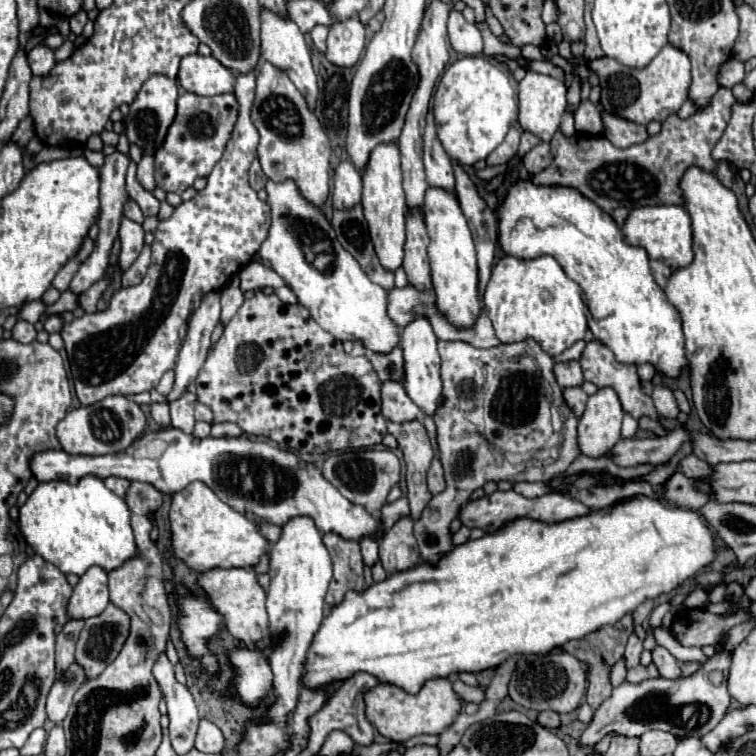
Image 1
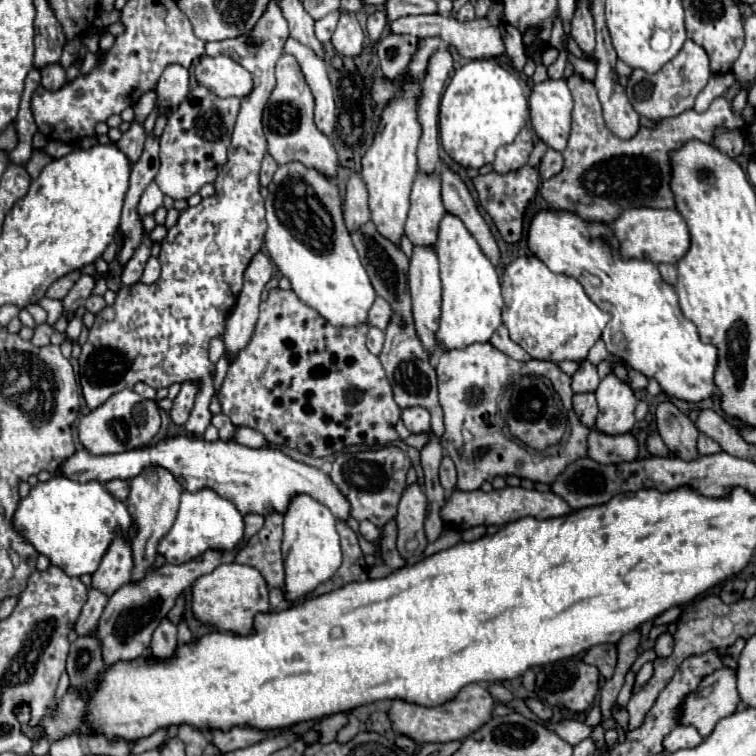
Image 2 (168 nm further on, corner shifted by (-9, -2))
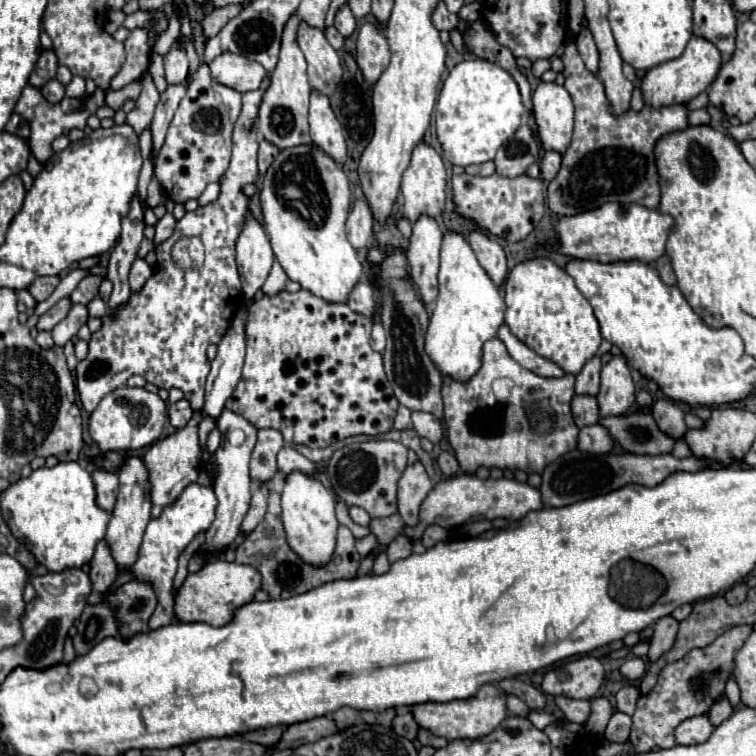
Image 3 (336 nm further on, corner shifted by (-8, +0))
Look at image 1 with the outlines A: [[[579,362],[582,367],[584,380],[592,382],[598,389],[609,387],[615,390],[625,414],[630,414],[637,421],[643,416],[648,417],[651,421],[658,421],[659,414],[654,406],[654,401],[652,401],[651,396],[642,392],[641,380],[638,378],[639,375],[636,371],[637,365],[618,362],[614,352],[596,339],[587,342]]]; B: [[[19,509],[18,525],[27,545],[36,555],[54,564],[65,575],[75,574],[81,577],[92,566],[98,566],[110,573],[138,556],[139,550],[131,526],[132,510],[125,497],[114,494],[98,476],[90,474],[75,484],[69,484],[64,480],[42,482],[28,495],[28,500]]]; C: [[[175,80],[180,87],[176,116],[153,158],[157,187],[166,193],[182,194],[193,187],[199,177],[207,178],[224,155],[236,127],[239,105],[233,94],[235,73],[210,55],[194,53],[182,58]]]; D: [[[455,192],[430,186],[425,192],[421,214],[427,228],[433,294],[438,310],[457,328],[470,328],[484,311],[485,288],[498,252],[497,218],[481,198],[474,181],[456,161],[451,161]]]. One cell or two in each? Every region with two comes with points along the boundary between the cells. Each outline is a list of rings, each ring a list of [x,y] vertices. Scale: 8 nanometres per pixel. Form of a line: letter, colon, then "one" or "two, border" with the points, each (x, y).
A: one
B: one
C: two, border (180, 90), (191, 91), (204, 96), (232, 92)
D: two, border (455, 192), (473, 240), (477, 266), (477, 298), (481, 302)

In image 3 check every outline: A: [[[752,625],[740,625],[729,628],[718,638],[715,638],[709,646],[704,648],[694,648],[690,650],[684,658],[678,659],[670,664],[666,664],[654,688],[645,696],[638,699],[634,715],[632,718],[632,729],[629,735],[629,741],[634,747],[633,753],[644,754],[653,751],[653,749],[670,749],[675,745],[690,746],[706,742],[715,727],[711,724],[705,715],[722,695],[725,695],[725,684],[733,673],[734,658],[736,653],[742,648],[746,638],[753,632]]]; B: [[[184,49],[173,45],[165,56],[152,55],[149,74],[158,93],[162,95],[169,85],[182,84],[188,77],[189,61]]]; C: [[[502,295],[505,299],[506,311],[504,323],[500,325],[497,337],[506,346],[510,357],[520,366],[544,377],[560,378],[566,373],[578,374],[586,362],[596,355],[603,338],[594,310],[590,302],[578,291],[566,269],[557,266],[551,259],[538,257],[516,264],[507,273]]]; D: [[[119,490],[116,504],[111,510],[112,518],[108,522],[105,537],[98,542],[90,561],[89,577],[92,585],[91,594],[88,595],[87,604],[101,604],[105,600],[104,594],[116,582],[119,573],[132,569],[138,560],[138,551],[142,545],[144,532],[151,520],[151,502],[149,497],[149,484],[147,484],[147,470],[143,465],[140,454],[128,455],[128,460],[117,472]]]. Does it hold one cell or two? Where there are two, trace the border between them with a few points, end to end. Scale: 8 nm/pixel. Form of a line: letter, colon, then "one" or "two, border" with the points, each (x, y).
A: two, border (704, 715), (693, 715), (682, 720), (677, 725), (673, 731), (673, 738), (676, 744)
B: two, border (163, 57), (164, 79), (169, 84)
C: two, border (505, 322), (521, 341), (538, 354), (557, 363), (566, 372)
D: two, border (103, 539), (111, 556), (119, 572)

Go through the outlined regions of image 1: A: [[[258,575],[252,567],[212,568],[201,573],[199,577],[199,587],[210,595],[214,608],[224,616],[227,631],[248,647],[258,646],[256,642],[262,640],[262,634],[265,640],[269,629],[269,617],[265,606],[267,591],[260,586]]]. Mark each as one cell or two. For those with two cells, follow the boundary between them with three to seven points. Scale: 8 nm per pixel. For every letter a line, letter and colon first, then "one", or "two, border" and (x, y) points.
A: one

